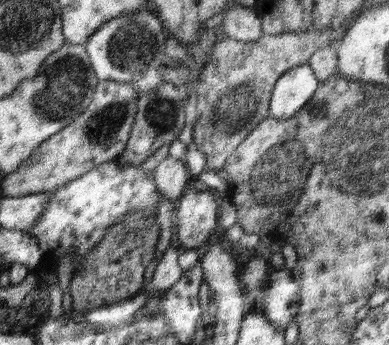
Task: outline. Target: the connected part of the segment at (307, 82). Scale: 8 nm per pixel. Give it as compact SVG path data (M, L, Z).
M306 63L283 73L270 96L269 117L284 120L294 117L308 103L320 82Z

